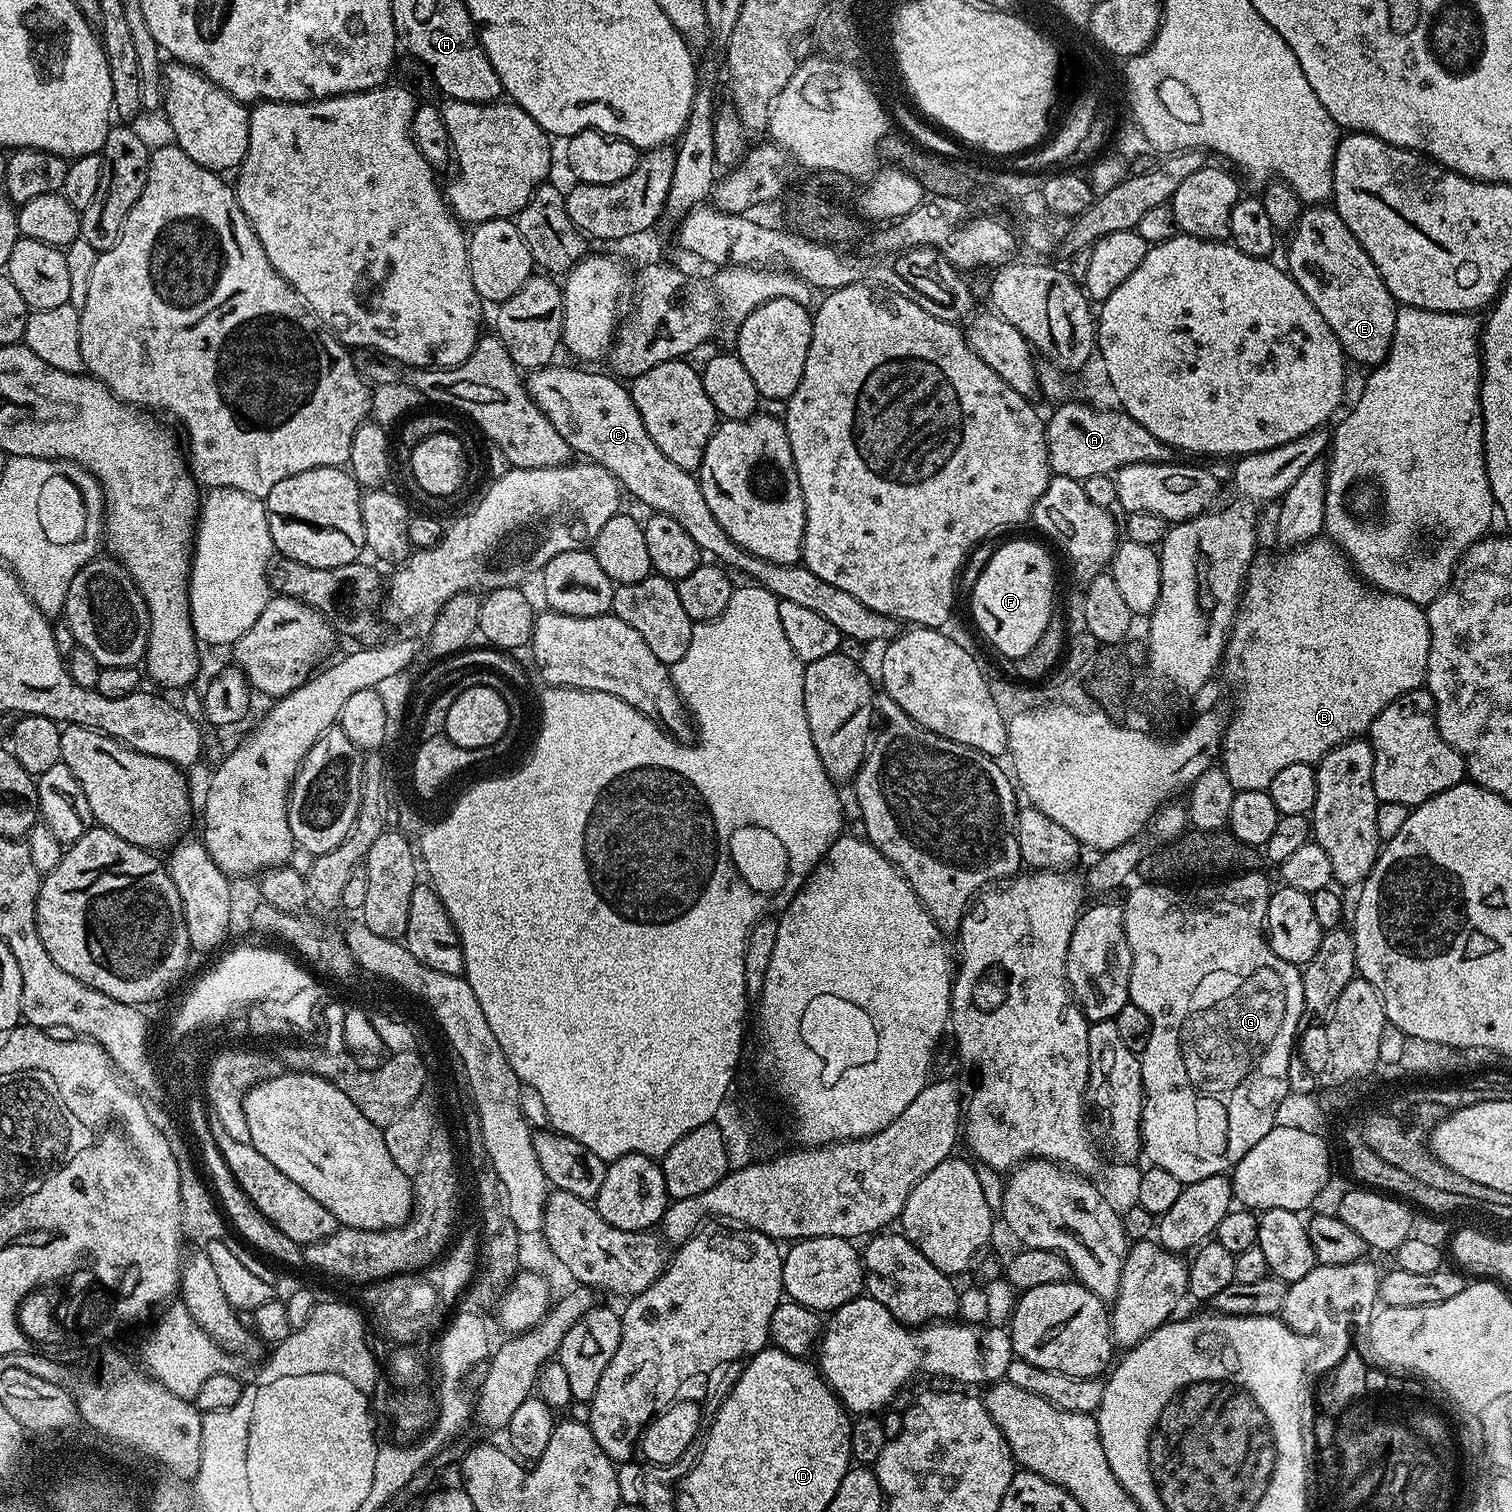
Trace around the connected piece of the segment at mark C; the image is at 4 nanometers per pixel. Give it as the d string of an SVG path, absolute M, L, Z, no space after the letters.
M584 366L556 367L537 368L527 373L526 387L532 400L538 406L538 410L542 410L542 414L546 414L546 418L550 418L550 424L554 426L554 430L558 430L558 434L562 434L562 438L566 438L566 442L572 447L572 451L577 457L610 470L610 474L614 474L621 489L627 495L629 492L638 503L645 504L649 508L647 510L649 513L674 518L674 522L678 522L678 526L682 526L682 530L686 530L686 534L690 534L690 538L694 538L694 542L700 547L700 551L705 557L719 562L725 569L731 570L733 573L741 572L744 578L751 583L770 590L770 594L774 594L779 601L794 602L798 606L807 606L817 614L822 614L822 618L826 618L826 622L838 626L841 637L858 638L859 642L873 646L873 644L880 643L883 645L900 635L901 621L890 618L886 614L878 614L874 610L870 610L870 606L862 606L862 602L858 602L858 598L846 594L846 590L838 590L838 586L830 586L830 582L818 578L818 574L814 574L814 570L805 568L803 563L775 564L772 560L758 558L742 546L738 546L738 542L734 542L730 538L730 534L726 534L726 530L722 530L722 526L718 526L714 514L710 514L710 506L706 506L706 498L702 498L699 479L693 473L682 470L682 466L670 462L670 458L666 458L666 454L662 454L662 450L658 450L658 446L654 446L654 438L650 438L650 434L646 434L646 426L638 414L638 406L634 406L631 391L625 385L623 388L620 385L623 383L615 375L609 374L607 371L605 371L606 373L587 372L584 369L587 367Z

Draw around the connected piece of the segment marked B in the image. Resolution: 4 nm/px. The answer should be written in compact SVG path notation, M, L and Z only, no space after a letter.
M1327 538L1305 540L1303 544L1297 544L1285 552L1288 552L1285 556L1257 555L1248 565L1248 578L1244 582L1240 606L1236 610L1232 630L1224 646L1222 676L1224 672L1225 682L1236 691L1236 713L1231 713L1228 729L1224 731L1222 767L1226 778L1230 778L1230 786L1237 792L1267 790L1270 782L1274 782L1274 777L1285 766L1294 766L1294 762L1315 765L1332 748L1337 748L1347 740L1363 737L1372 727L1372 719L1382 714L1382 710L1386 710L1386 706L1390 706L1394 698L1421 687L1426 680L1426 662L1430 658L1430 626L1427 611L1421 605L1389 592L1379 591L1361 580L1349 564L1348 557L1341 552L1338 545Z

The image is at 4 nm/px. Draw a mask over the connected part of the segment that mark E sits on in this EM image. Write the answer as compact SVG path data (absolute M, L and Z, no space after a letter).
M1308 206L1301 211L1296 225L1290 232L1292 241L1288 244L1287 271L1298 282L1298 286L1314 302L1314 310L1326 318L1326 326L1334 330L1334 338L1342 346L1345 357L1349 361L1357 360L1360 364L1375 366L1388 357L1388 351L1394 338L1394 322L1396 321L1397 302L1388 293L1386 282L1382 282L1382 274L1378 274L1378 266L1370 262L1370 254L1362 250L1358 238L1350 234L1350 226L1342 222L1342 218L1332 206Z

